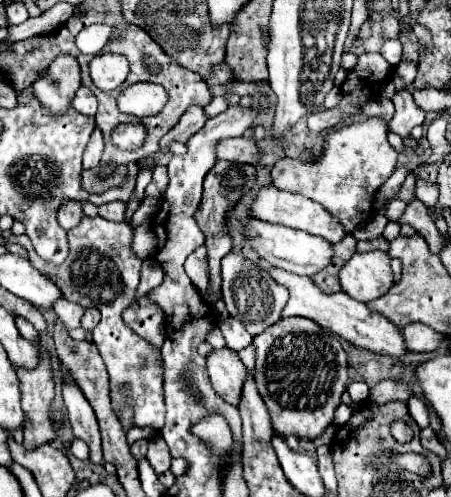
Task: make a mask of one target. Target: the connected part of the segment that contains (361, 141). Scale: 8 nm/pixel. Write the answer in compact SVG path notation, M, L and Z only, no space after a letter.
M368 118L334 130L324 140L324 154L318 162L306 164L292 158L282 158L272 168L274 186L286 192L298 192L340 218L344 228L352 232L356 226L368 222L374 214L374 196L378 188L396 170L398 154L388 144L386 124L380 118Z

